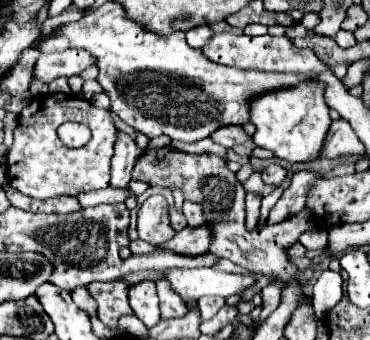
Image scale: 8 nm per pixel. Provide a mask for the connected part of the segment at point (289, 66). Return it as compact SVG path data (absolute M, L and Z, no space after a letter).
M214 33L212 41L204 45L202 49L204 57L208 57L214 63L238 67L238 69L256 69L264 73L326 73L332 71L328 65L322 65L322 61L312 53L312 49L298 49L292 45L288 37L250 37L250 35L234 35L234 33Z

